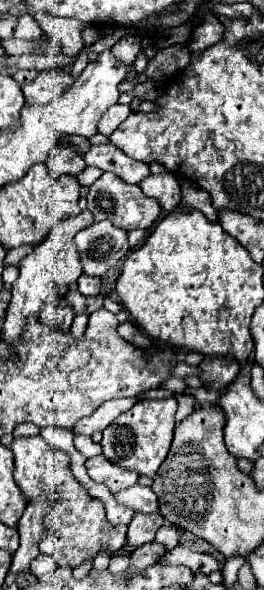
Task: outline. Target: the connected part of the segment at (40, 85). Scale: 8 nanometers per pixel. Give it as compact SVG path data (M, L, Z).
M41 70L37 78L21 86L25 100L31 106L43 106L51 102L57 94L63 94L73 84L73 76L67 70Z

